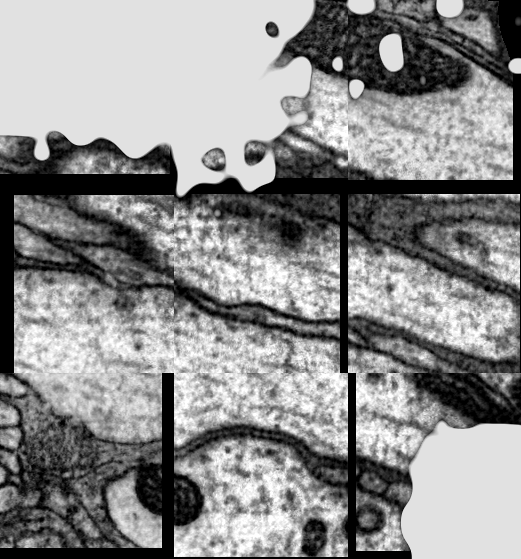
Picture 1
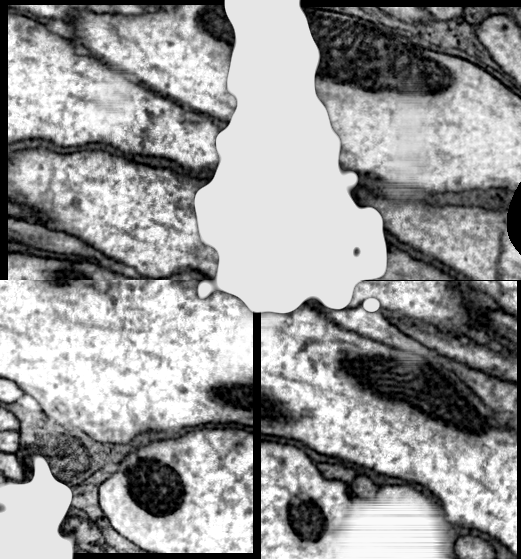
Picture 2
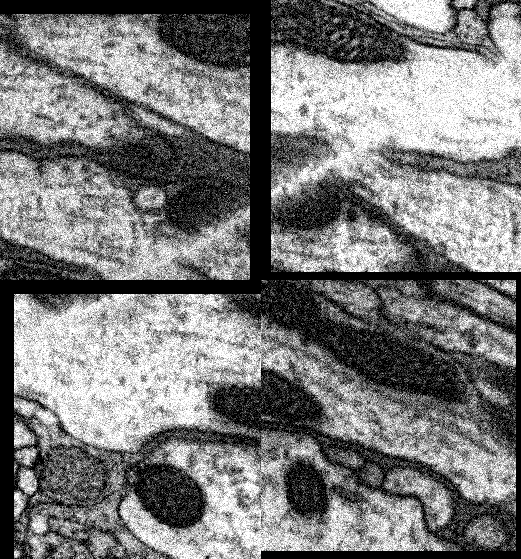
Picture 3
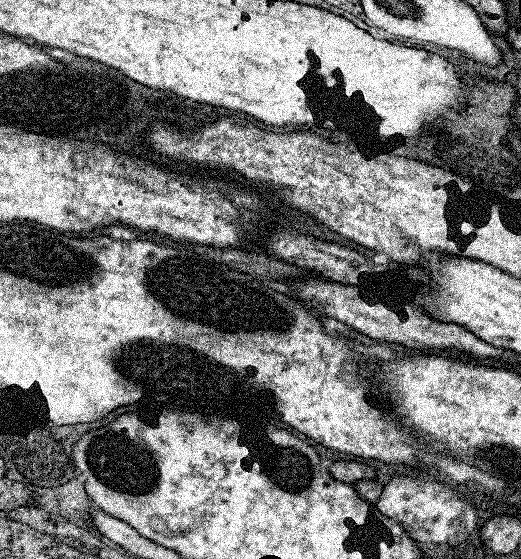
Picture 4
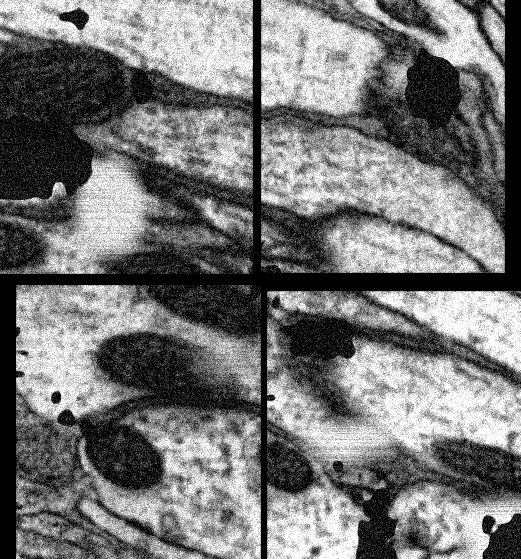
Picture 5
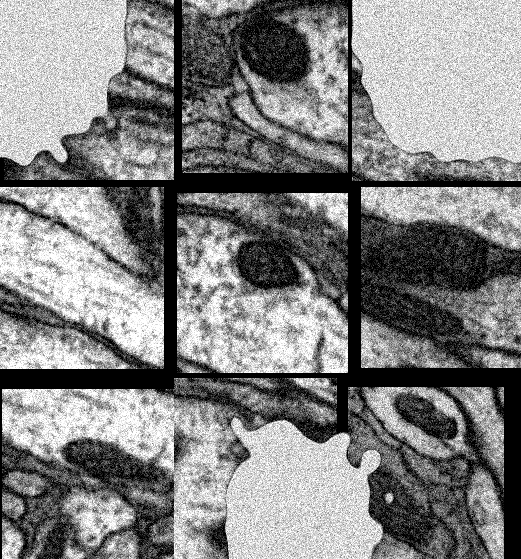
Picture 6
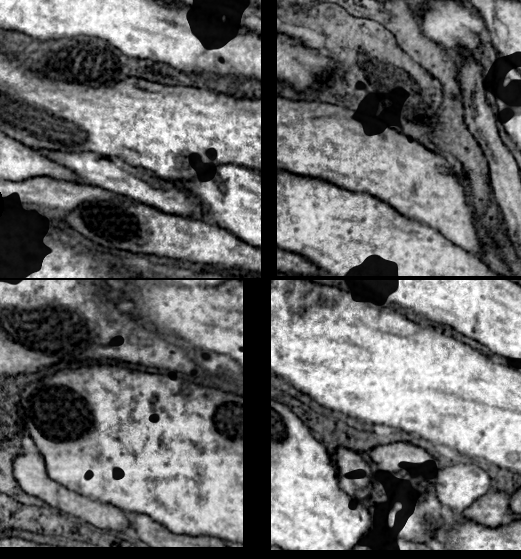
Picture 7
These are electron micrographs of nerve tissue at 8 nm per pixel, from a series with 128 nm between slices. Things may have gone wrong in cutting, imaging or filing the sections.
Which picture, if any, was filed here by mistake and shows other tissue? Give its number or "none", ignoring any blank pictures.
none

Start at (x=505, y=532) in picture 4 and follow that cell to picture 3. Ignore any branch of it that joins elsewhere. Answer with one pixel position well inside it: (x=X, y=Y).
(x=486, y=531)

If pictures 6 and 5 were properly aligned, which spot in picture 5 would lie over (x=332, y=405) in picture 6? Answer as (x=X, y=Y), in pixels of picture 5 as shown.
(x=161, y=208)

